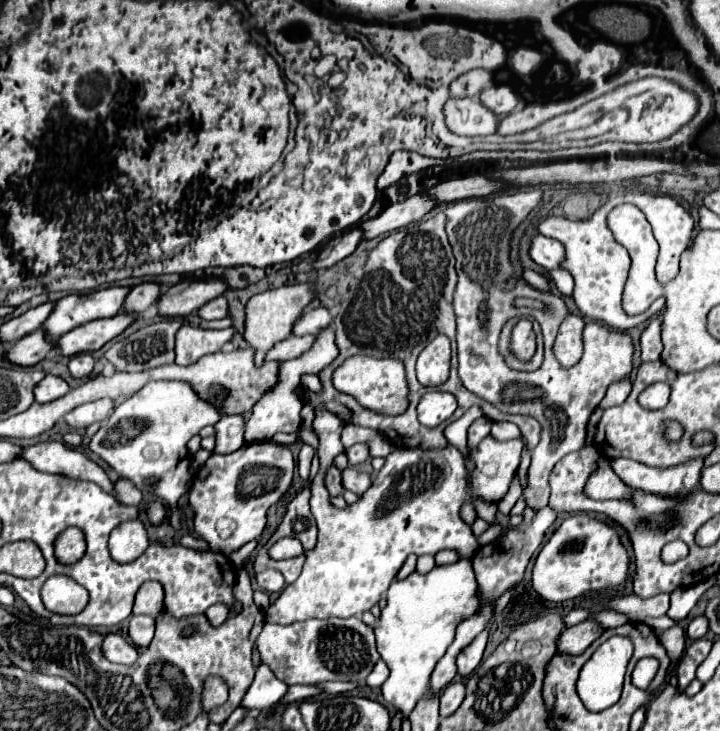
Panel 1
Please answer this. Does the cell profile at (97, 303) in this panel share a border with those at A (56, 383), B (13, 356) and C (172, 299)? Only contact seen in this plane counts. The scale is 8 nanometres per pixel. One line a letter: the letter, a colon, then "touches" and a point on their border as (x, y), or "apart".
A: apart
B: touches (46, 334)
C: apart

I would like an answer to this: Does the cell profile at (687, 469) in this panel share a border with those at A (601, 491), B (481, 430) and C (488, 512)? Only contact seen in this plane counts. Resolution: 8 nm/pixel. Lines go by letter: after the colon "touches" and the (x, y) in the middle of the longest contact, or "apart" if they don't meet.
A: touches (616, 474)
B: apart
C: apart

